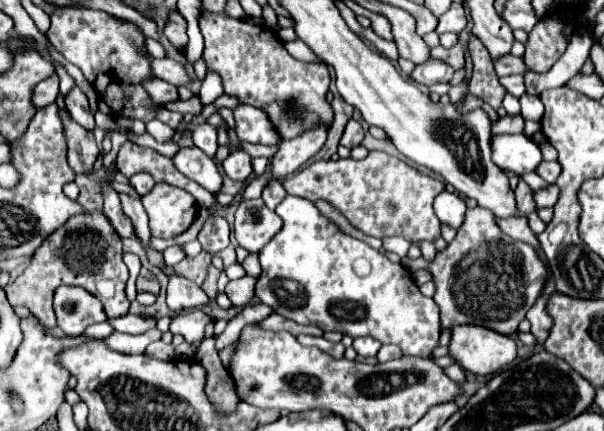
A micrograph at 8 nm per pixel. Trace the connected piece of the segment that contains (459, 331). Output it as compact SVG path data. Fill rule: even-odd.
M468 324L452 328L448 356L466 372L490 376L516 358L516 342L490 328Z

